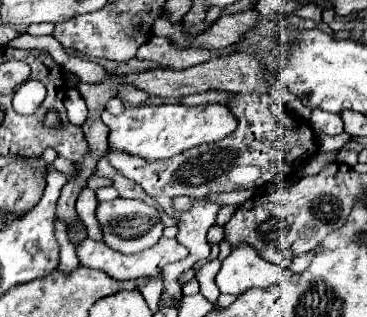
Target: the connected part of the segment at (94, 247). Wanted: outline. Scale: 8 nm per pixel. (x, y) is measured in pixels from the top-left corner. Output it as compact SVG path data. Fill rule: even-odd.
M165 236L153 248L143 250L139 254L133 254L133 256L121 254L119 250L113 250L113 248L105 246L103 242L97 242L97 240L91 240L91 238L85 238L77 246L77 258L79 258L79 262L83 266L95 268L95 270L103 270L115 280L135 280L135 278L143 278L143 276L157 276L163 270L165 264L183 260L185 256L187 256L187 248L183 244L179 244L175 238L165 238Z

